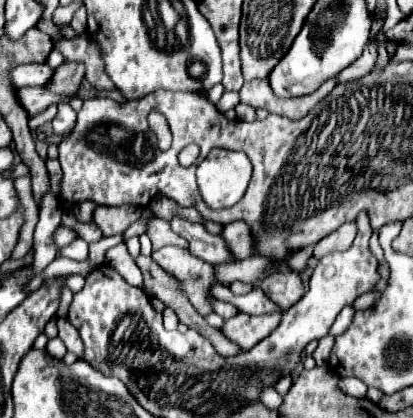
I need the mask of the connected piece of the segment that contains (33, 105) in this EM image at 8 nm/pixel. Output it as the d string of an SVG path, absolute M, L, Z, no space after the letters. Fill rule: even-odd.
M22 87L22 89L16 89L16 97L18 97L20 105L28 111L30 117L42 113L54 101L68 101L68 97L52 95L44 87Z

